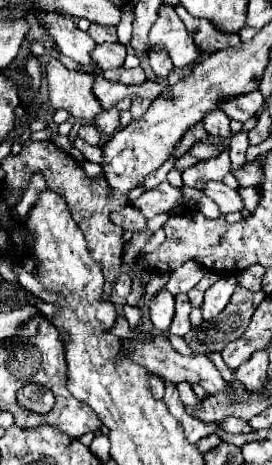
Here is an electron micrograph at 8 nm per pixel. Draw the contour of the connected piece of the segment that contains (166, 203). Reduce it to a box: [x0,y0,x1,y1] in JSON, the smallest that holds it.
[130,181,180,219]

